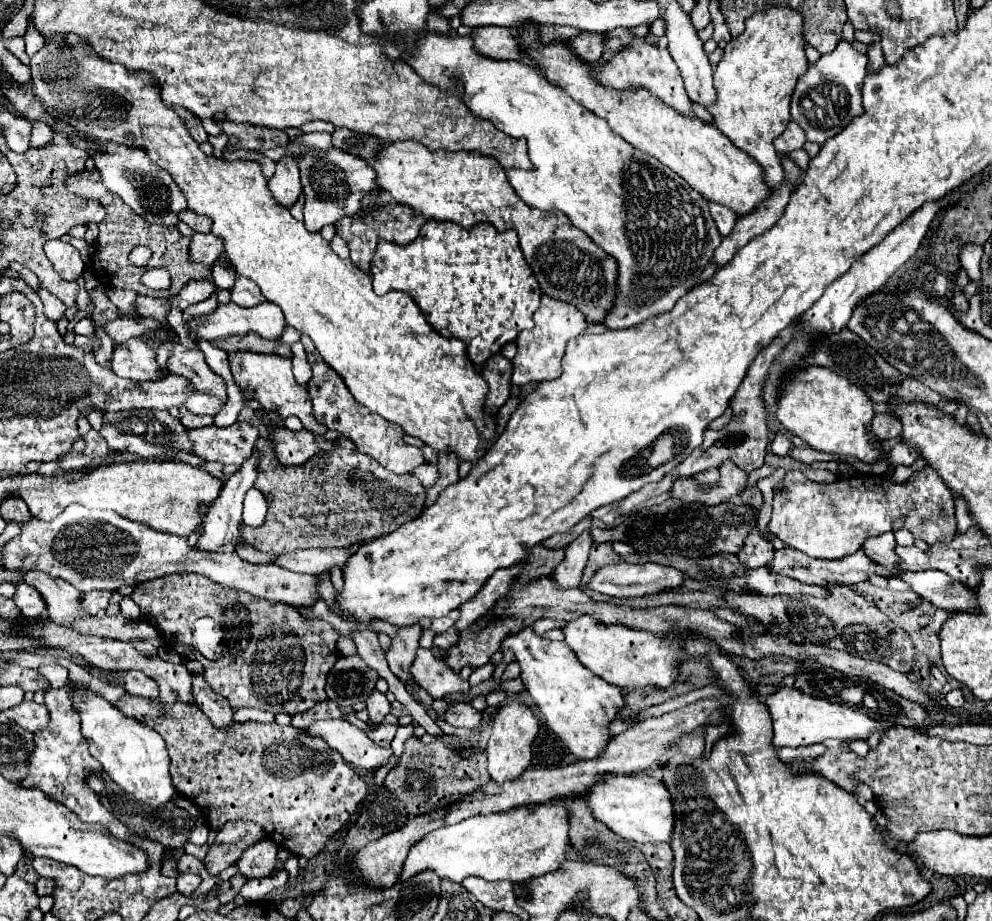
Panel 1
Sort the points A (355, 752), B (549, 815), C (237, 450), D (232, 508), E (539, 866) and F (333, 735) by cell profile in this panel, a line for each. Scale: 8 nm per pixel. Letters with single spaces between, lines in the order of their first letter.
A F
B E
C
D

